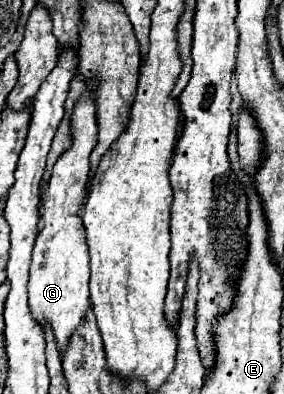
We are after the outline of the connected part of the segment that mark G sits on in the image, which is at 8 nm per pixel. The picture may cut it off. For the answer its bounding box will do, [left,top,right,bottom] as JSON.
[29,88,97,352]

